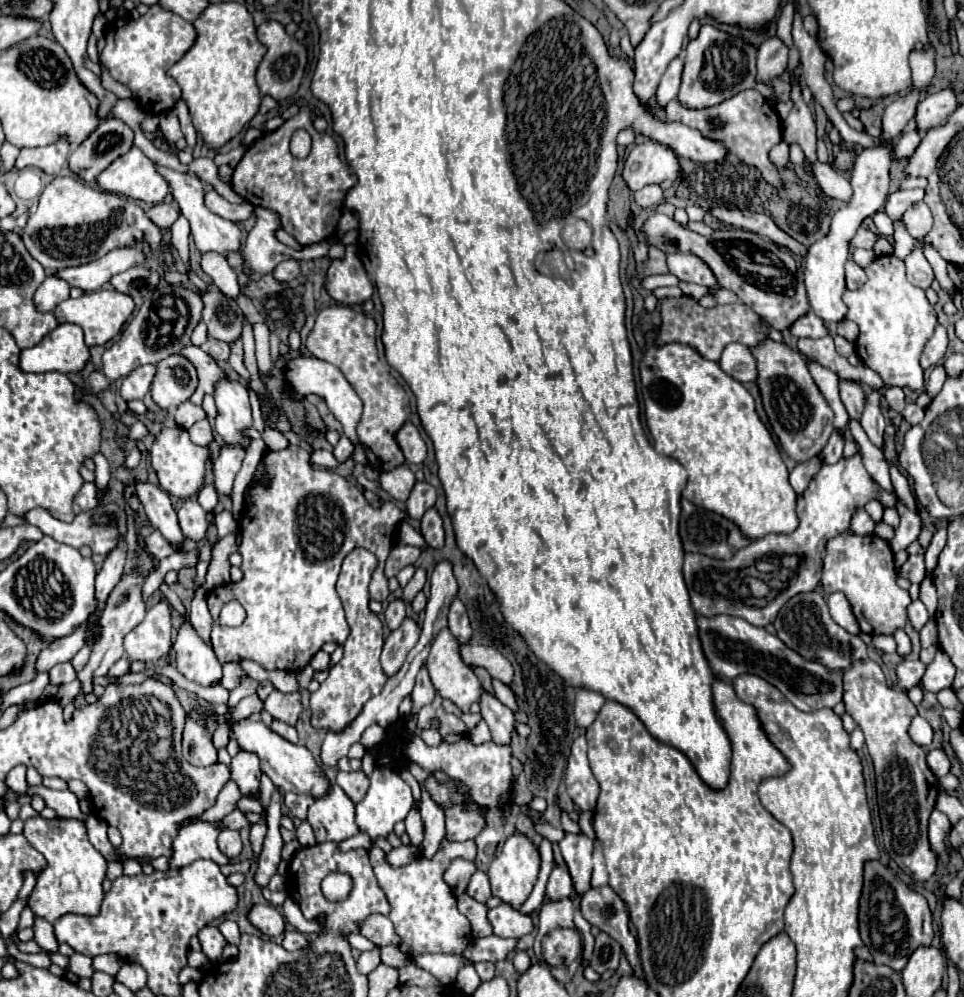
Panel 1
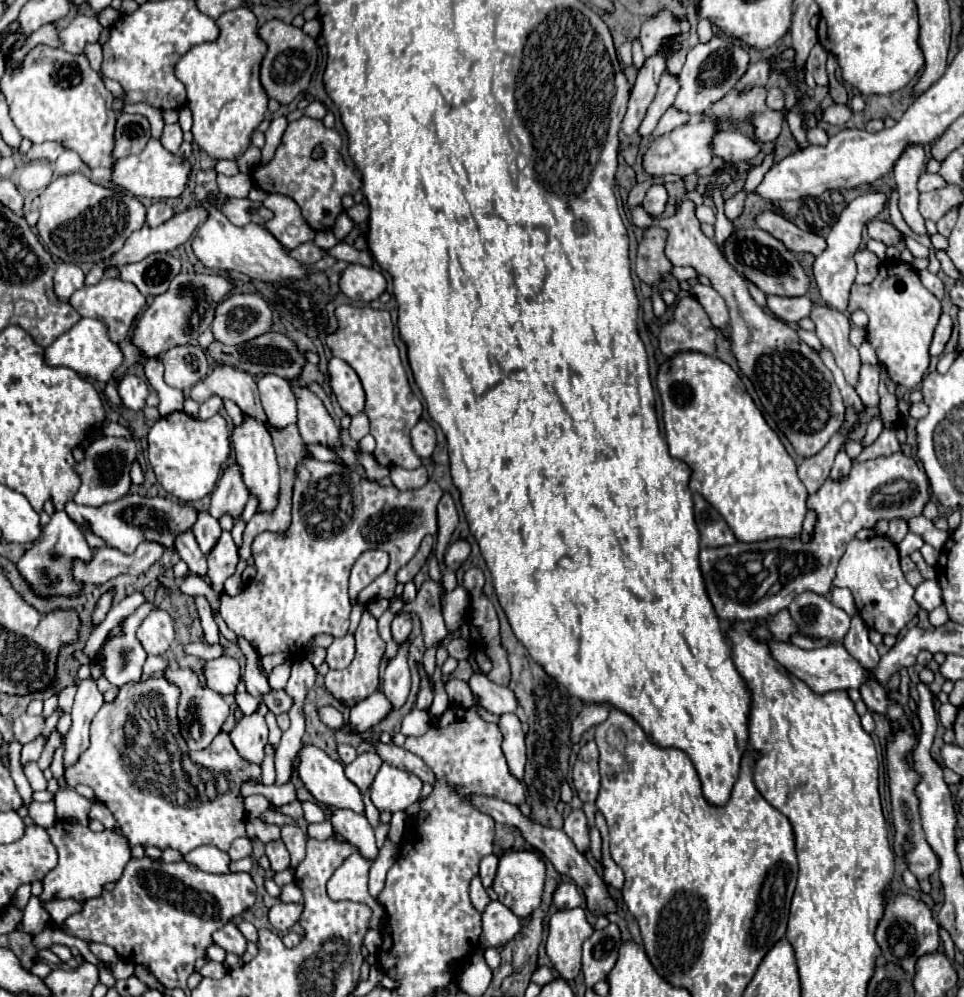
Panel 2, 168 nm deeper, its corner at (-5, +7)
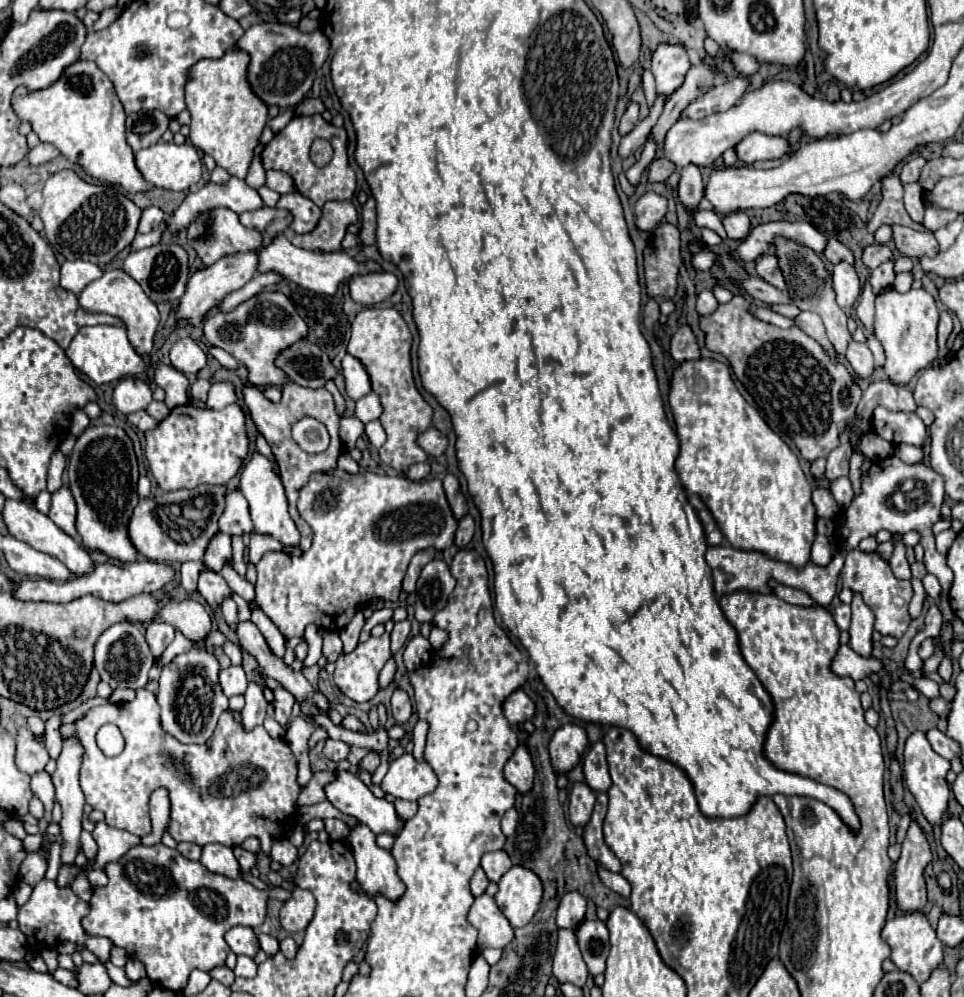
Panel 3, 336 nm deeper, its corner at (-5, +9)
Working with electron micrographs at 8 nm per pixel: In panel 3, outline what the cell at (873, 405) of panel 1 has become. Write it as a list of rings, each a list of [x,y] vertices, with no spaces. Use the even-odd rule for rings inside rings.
[[[851,341],[849,349],[847,349],[847,361],[859,379],[869,379],[875,369],[873,353],[869,351],[869,347],[865,343]]]

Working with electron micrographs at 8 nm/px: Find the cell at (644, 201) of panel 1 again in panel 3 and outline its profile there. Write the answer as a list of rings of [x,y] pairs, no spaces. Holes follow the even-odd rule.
[[[645,193],[637,203],[635,203],[635,217],[637,217],[637,227],[641,231],[653,231],[661,219],[667,213],[667,199],[659,193]]]

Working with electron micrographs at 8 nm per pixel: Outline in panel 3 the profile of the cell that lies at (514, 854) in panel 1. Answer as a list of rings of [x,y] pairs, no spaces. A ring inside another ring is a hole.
[[[513,865],[499,881],[497,907],[513,927],[523,927],[537,913],[543,899],[543,883],[531,869]]]

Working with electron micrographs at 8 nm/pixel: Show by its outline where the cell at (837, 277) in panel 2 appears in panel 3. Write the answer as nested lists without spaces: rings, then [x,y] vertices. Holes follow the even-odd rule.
[[[839,261],[839,265],[833,265],[833,291],[837,305],[843,309],[851,307],[857,301],[861,293],[861,283],[851,263]]]

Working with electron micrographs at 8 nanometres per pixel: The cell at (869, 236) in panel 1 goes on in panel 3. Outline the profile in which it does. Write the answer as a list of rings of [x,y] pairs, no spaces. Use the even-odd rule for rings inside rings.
[[[893,225],[893,241],[899,253],[907,257],[933,257],[939,253],[939,243],[935,241],[935,235],[931,231],[919,233],[915,229],[903,227],[903,225]]]

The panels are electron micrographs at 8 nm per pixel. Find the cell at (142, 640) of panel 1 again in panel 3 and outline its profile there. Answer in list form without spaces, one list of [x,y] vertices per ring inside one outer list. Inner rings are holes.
[[[151,621],[151,625],[147,625],[145,637],[151,647],[151,653],[155,657],[159,657],[167,649],[167,645],[175,639],[175,629],[173,629],[173,625],[167,625],[161,621]]]

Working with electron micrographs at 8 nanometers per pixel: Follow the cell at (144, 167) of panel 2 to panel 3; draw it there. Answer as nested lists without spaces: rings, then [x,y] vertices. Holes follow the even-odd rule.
[[[155,143],[135,153],[143,179],[159,189],[187,191],[201,179],[201,159],[193,145]]]

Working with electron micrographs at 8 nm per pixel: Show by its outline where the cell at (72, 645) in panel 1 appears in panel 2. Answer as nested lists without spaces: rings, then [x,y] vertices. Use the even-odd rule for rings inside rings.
[[[107,591],[107,593],[101,595],[101,599],[99,599],[97,607],[95,607],[95,613],[93,613],[93,623],[95,625],[99,625],[105,619],[105,615],[107,615],[107,611],[111,607],[111,599],[113,599],[113,591]]]

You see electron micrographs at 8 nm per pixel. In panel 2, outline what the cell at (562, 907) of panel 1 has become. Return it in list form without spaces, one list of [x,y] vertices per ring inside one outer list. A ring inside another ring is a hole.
[[[581,907],[557,911],[549,921],[547,955],[555,971],[565,979],[573,981],[581,971],[581,945],[593,933],[591,923]]]

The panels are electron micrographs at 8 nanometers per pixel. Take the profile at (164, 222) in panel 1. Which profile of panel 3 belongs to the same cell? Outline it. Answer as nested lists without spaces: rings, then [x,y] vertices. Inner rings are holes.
[[[147,207],[143,209],[143,217],[139,221],[139,233],[149,233],[151,229],[159,227],[159,223],[165,219],[165,213],[159,207]]]

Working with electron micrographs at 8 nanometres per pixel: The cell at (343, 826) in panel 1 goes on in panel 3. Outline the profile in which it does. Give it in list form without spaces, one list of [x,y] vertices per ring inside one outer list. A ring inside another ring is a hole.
[[[357,823],[347,837],[357,861],[359,887],[369,897],[373,893],[383,893],[389,899],[397,899],[405,887],[395,873],[395,859],[387,849],[377,845],[375,837],[377,835],[363,823]]]

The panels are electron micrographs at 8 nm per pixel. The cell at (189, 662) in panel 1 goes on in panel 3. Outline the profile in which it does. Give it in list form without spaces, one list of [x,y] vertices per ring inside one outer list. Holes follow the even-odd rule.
[[[231,665],[227,669],[219,671],[219,685],[227,697],[233,697],[237,693],[245,693],[247,679],[241,665]]]

